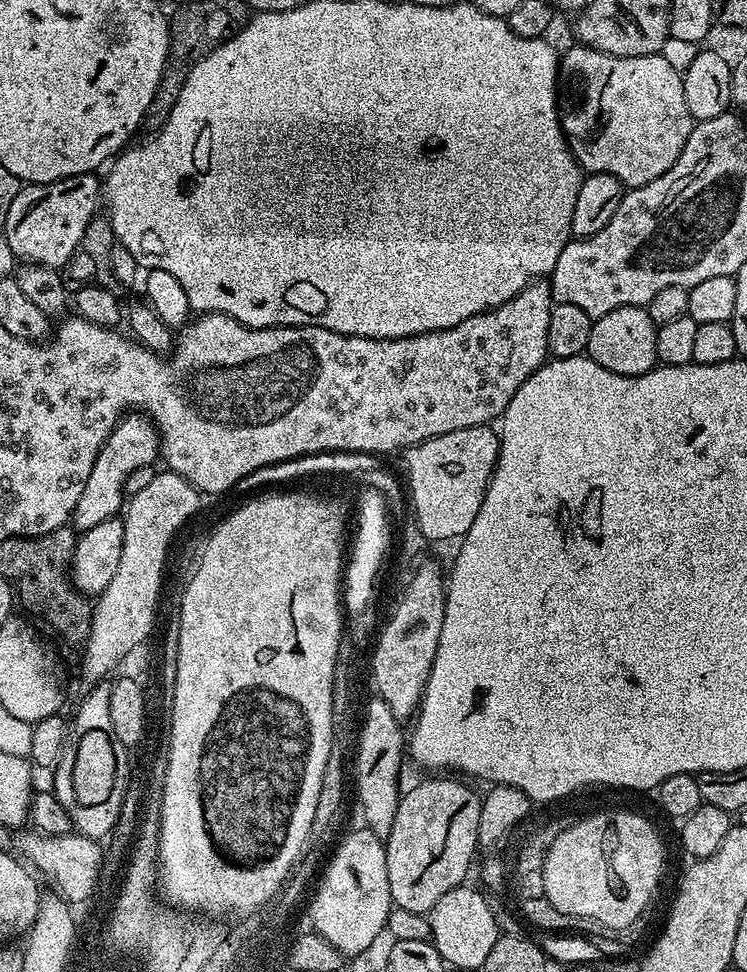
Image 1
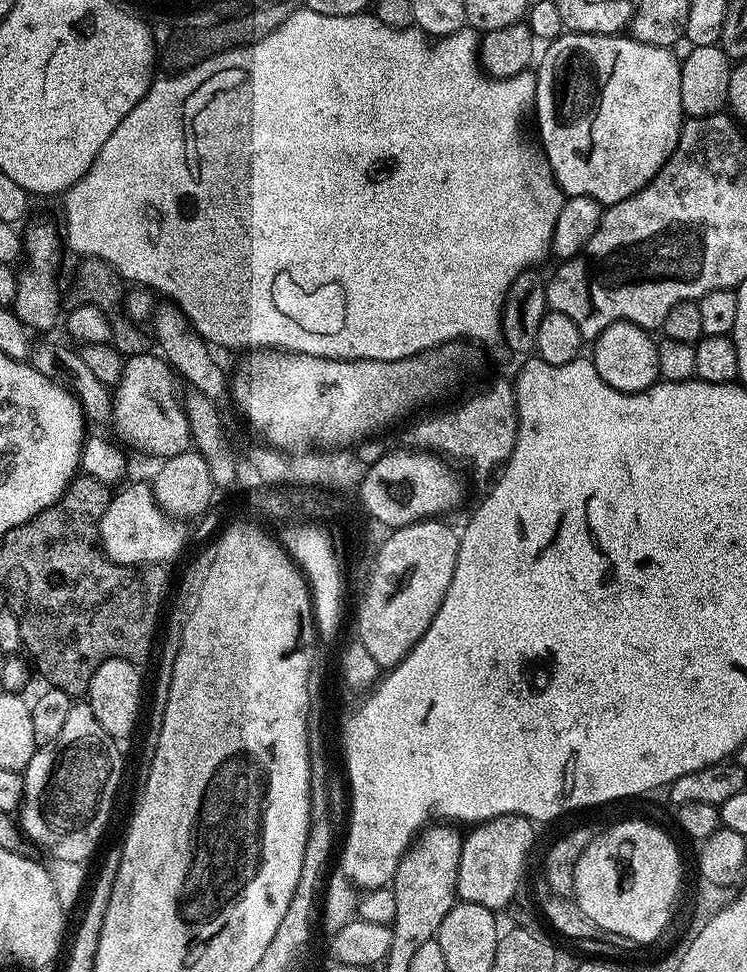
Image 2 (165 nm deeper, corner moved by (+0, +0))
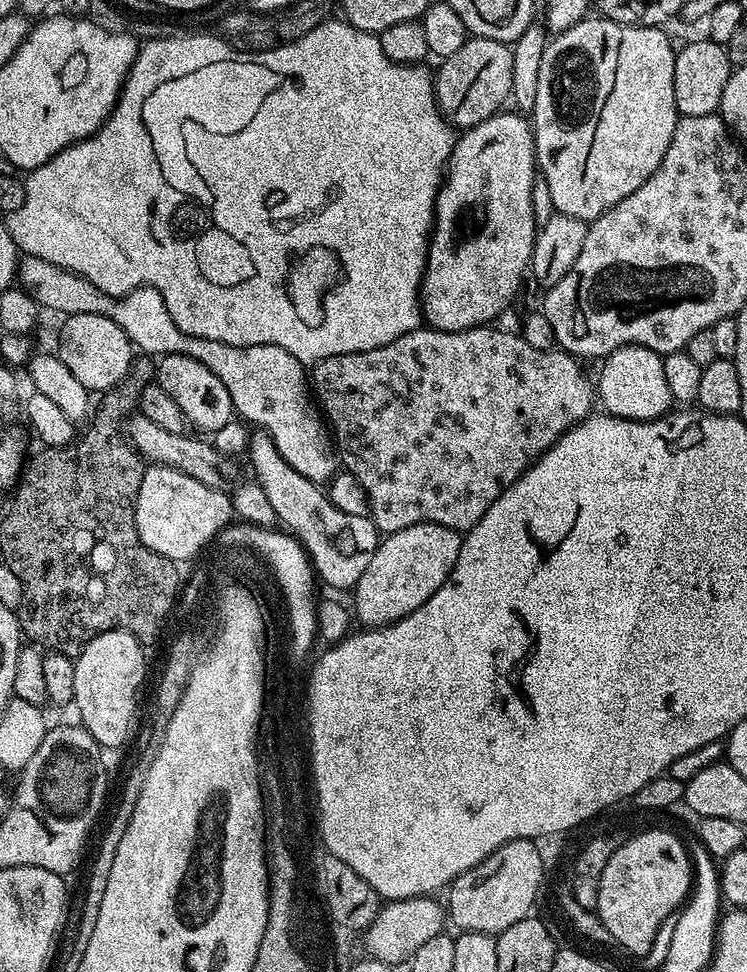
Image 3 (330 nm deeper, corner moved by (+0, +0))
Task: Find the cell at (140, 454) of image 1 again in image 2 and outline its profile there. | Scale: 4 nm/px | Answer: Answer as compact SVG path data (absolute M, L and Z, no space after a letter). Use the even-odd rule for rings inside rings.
M149 350L146 354L127 357L124 362L124 373L119 384L115 385L112 396L110 420L112 424L116 423L117 434L134 447L141 448L152 456L160 456L159 458L177 456L189 451L192 443L191 430L187 422L187 414L184 412L181 393L176 393L176 383L178 377L163 355L155 356L155 351Z

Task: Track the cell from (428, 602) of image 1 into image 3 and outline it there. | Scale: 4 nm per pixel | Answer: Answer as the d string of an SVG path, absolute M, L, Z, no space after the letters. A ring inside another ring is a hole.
M415 524L406 526L406 530L387 533L381 539L384 541L373 552L371 549L362 570L362 578L358 578L356 583L354 589L354 595L356 595L355 619L359 623L361 620L361 625L364 626L385 628L387 624L398 622L402 618L406 618L406 614L418 610L418 606L422 606L422 602L426 602L426 598L435 594L438 586L442 586L442 582L446 582L450 570L454 570L454 562L458 562L461 539L461 533L457 529L447 528L441 524Z

